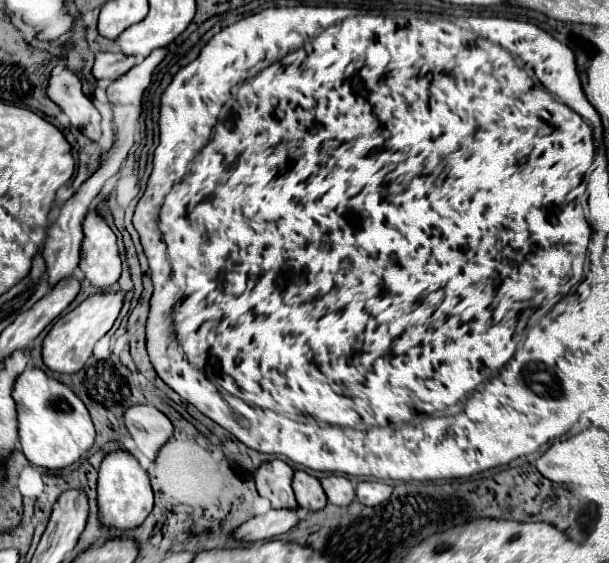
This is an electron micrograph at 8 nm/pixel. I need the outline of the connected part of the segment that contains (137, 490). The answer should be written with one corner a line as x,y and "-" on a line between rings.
111,452
105,456
99,482
97,482
97,506
99,506
99,524
103,528
115,528
121,532
139,528
153,510
153,492
149,476
141,470
139,462
127,452

